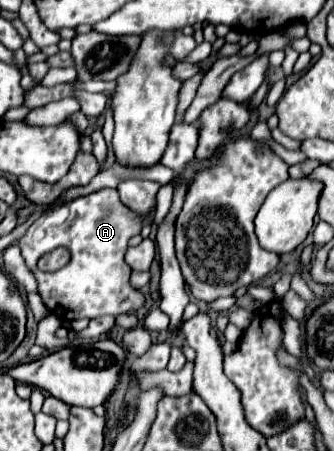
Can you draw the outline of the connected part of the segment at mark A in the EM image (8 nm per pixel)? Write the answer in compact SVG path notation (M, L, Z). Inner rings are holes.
M101 189L91 195L79 197L67 203L67 209L69 215L61 225L47 227L43 225L41 217L19 241L23 259L37 279L37 289L45 307L65 323L81 317L117 317L121 313L135 313L137 309L141 309L145 305L145 295L129 281L131 269L129 265L125 265L125 253L129 247L127 241L133 235L141 233L145 217L133 213L125 203L121 203L115 189ZM59 245L71 251L71 261L55 273L41 273L37 269L39 257Z

